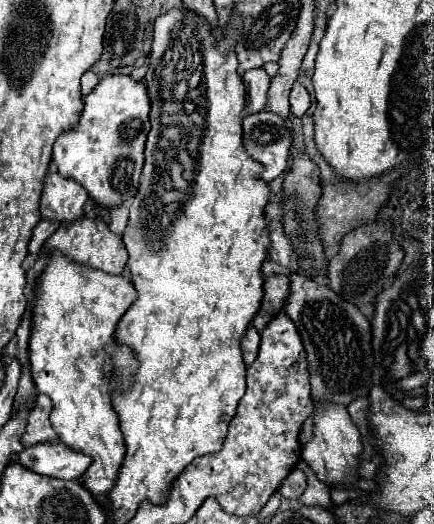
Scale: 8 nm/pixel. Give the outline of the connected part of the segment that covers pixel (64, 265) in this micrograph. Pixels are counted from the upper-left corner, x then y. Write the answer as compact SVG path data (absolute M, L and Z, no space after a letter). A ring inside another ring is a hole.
M53 254L35 294L33 332L29 340L35 388L53 402L51 426L59 434L59 440L93 460L83 472L81 484L101 506L107 506L109 492L117 482L119 466L125 458L125 442L119 430L119 416L113 410L111 392L131 388L139 368L131 348L115 342L115 330L123 314L137 300L137 292L125 276L83 268L61 254ZM107 356L113 360L111 380L105 380L103 372Z

